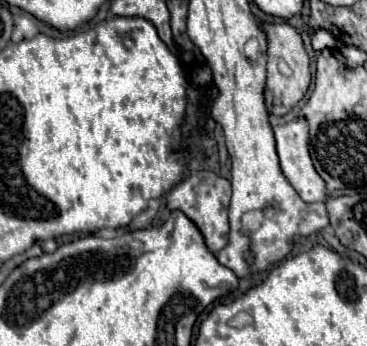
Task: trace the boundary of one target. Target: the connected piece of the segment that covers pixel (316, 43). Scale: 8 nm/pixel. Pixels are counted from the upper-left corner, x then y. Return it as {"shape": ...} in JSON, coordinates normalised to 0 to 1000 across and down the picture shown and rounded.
{"shape":[[[864,87],[853,104],[847,104],[847,121],[853,121],[853,145],[858,150],[875,150],[886,139],[896,145],[918,145],[929,133],[929,121],[918,121],[891,87]]]}

